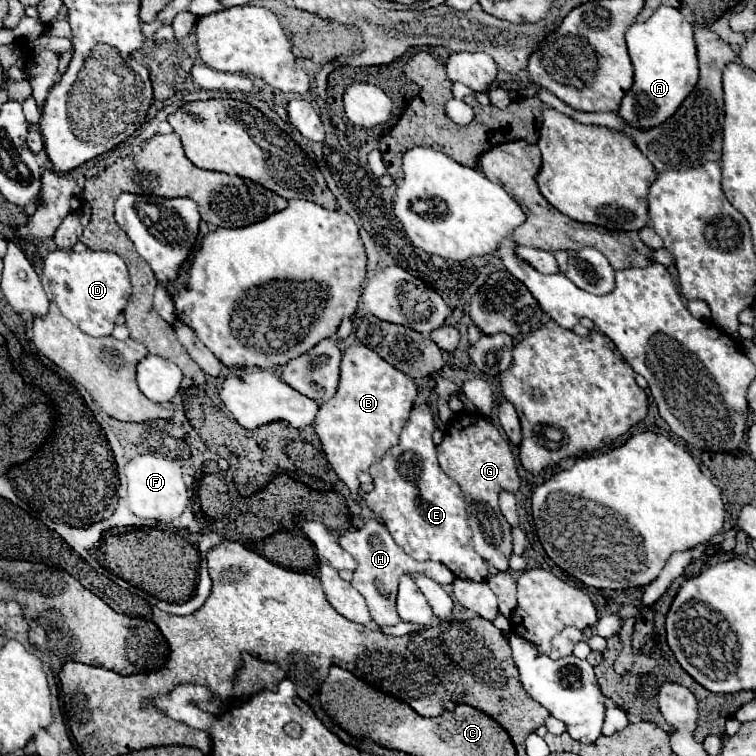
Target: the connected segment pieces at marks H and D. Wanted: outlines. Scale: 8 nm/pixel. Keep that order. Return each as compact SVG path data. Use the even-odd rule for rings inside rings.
M377 519L367 521L361 529L343 533L339 537L339 545L345 551L349 551L359 563L357 571L353 573L351 585L365 597L369 613L371 613L371 617L373 617L373 621L377 625L395 625L395 623L401 621L397 611L395 611L395 597L397 597L397 581L399 581L399 577L403 573L423 573L423 575L427 575L429 579L433 579L433 581L437 581L441 585L451 585L455 581L453 571L449 567L445 567L443 563L437 563L437 561L421 561L419 563L413 557L409 557L393 541L389 531Z
M61 249L51 251L45 257L41 281L47 297L55 301L59 311L73 325L77 325L81 331L93 337L111 335L115 319L125 309L125 303L131 295L129 273L123 259L107 251L91 251L91 249L85 249L81 253Z

